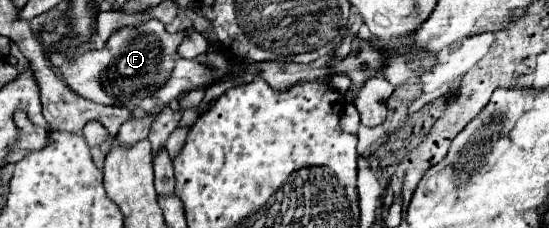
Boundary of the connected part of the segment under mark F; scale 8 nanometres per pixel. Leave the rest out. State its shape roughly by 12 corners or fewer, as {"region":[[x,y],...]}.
{"region":[[150,19],[100,51],[48,51],[80,97],[132,107],[166,83],[186,31]]}

